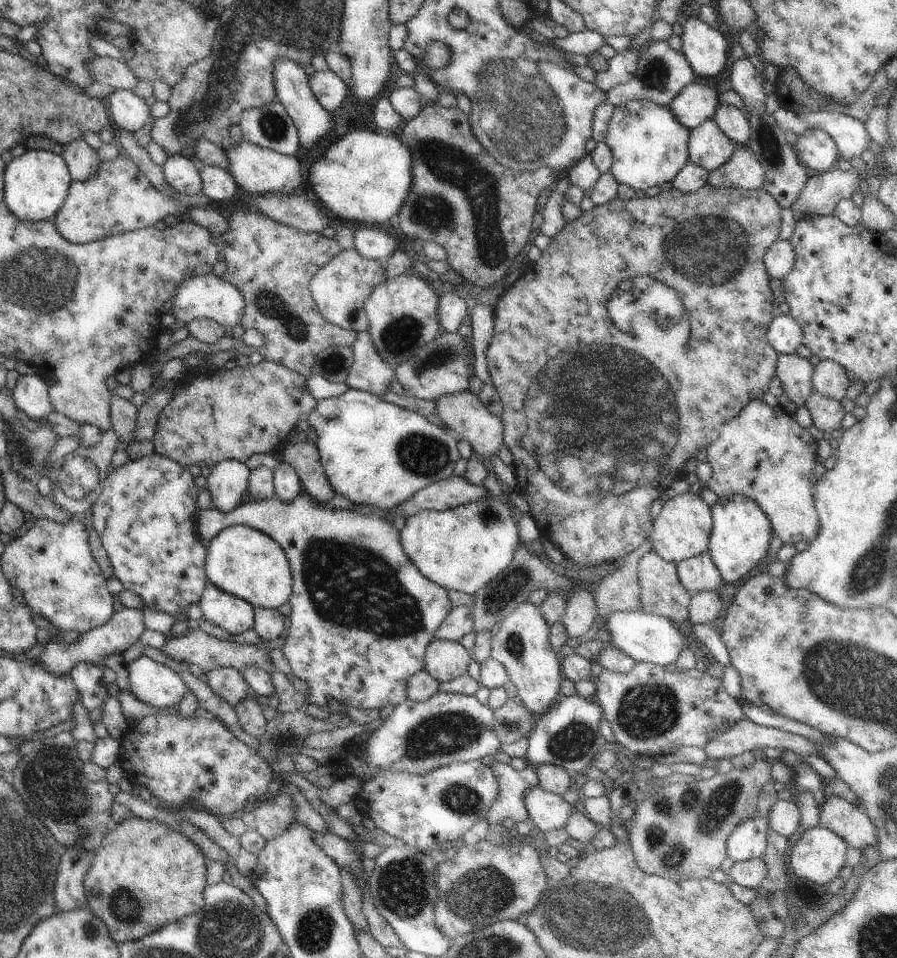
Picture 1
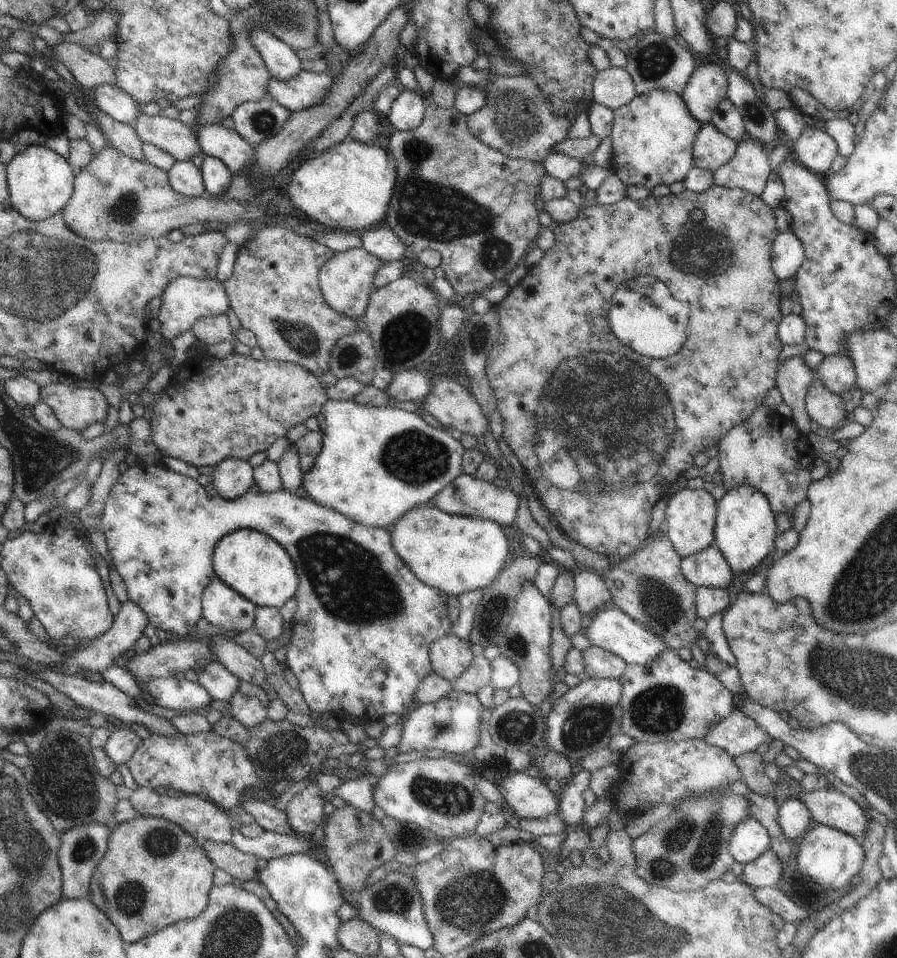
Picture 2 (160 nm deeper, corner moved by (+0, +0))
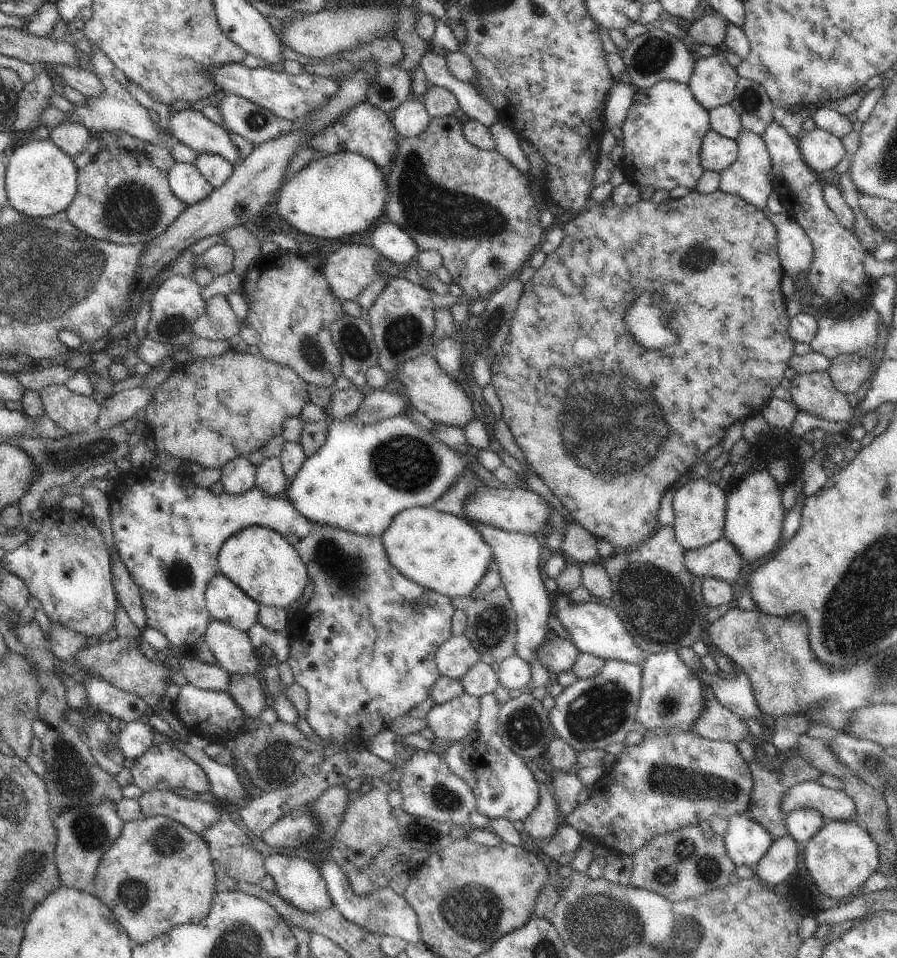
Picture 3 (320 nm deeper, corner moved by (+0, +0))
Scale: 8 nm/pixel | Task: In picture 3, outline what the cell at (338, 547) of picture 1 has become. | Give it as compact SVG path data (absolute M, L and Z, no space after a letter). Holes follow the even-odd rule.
M156 466L149 469L132 469L127 474L118 477L116 485L112 489L108 499L109 518L115 546L119 550L121 559L124 561L128 572L132 575L134 582L140 589L144 612L147 616L147 628L164 634L171 646L195 645L198 638L205 635L208 623L212 619L205 601L205 590L212 577L219 572L217 563L219 550L232 534L243 528L256 525L274 529L276 532L282 534L286 540L289 540L289 543L296 549L296 552L301 556L302 562L306 565L307 575L310 581L314 581L315 588L312 598L302 609L304 611L302 616L304 616L305 626L298 626L296 634L292 635L293 643L289 649L287 662L292 669L295 682L302 685L307 690L309 696L309 707L305 714L306 720L312 727L312 730L323 740L322 742L327 744L329 751L340 752L340 750L346 750L346 742L348 740L355 742L357 746L364 746L366 741L370 740L372 736L376 736L384 728L390 728L396 718L408 715L412 711L412 708L418 706L418 704L422 704L431 695L435 682L441 677L437 669L436 653L440 646L451 637L451 620L456 612L456 608L452 604L453 599L449 596L424 588L413 580L406 578L403 574L400 574L390 564L381 537L362 536L345 531L344 529L317 525L310 522L304 515L301 515L288 499L284 500L284 498L268 496L256 485L242 494L231 495L223 491L221 494L216 495L210 489L199 487L193 481L190 473L182 471L166 472Z

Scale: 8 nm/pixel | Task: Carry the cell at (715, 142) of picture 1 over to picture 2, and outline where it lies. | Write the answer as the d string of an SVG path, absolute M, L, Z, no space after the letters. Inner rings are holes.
M711 122L705 123L693 142L693 166L715 173L734 156L737 148L737 141L720 132Z

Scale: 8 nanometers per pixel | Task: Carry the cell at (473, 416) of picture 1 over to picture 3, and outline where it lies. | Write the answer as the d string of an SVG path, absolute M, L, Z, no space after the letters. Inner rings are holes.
M434 352L418 355L415 359L401 364L390 376L400 380L406 390L408 403L422 412L431 421L447 425L458 425L463 429L473 417L474 410L470 399L464 393L458 382L450 378L436 362Z

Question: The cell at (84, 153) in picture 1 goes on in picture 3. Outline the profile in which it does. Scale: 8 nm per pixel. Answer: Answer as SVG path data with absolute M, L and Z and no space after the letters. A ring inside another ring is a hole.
M60 123L49 134L49 139L68 156L75 158L90 147L92 132L80 123Z

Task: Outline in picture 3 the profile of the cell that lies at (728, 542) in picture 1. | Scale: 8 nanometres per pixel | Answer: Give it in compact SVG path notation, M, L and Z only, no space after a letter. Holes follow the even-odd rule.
M762 469L746 474L728 490L723 536L740 551L743 559L769 558L776 552L787 513L782 505L782 489L772 473Z

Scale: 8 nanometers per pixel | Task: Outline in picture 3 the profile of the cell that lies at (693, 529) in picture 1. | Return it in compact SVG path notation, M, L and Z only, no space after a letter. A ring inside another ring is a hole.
M692 477L686 485L676 491L673 498L675 537L686 550L708 546L723 536L728 490L707 479Z

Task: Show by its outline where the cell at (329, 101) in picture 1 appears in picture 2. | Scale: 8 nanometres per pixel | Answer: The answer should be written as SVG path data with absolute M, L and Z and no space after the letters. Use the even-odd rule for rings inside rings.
M300 71L294 78L281 81L270 75L266 96L291 113L313 107L324 100L332 86L333 78L328 72Z

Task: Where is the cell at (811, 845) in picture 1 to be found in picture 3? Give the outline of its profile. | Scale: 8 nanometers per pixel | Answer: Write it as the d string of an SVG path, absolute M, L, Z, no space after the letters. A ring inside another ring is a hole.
M856 820L827 821L824 828L808 841L804 862L819 890L830 898L856 897L863 892L864 882L879 870L879 846L875 838Z

